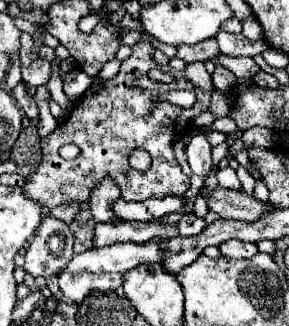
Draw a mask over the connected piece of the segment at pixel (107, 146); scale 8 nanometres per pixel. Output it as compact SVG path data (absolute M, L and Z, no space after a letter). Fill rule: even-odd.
M144 38L138 42L128 60L122 62L118 76L106 80L98 94L84 94L74 102L64 124L56 126L52 134L42 140L42 162L36 172L28 174L22 186L26 198L42 202L46 208L68 204L70 200L88 202L90 188L94 188L102 178L110 176L122 190L122 198L128 202L142 202L148 198L166 198L166 196L184 196L190 188L190 176L180 170L180 164L172 150L172 140L180 136L180 130L192 128L192 118L208 110L210 94L196 90L198 100L192 108L180 108L168 102L152 102L152 96L164 94L172 88L178 88L178 80L172 84L156 84L146 72L156 68L154 46ZM74 142L82 148L82 154L76 160L64 160L58 154L62 144ZM134 148L146 148L152 156L152 168L148 172L138 172L128 166L128 152Z

